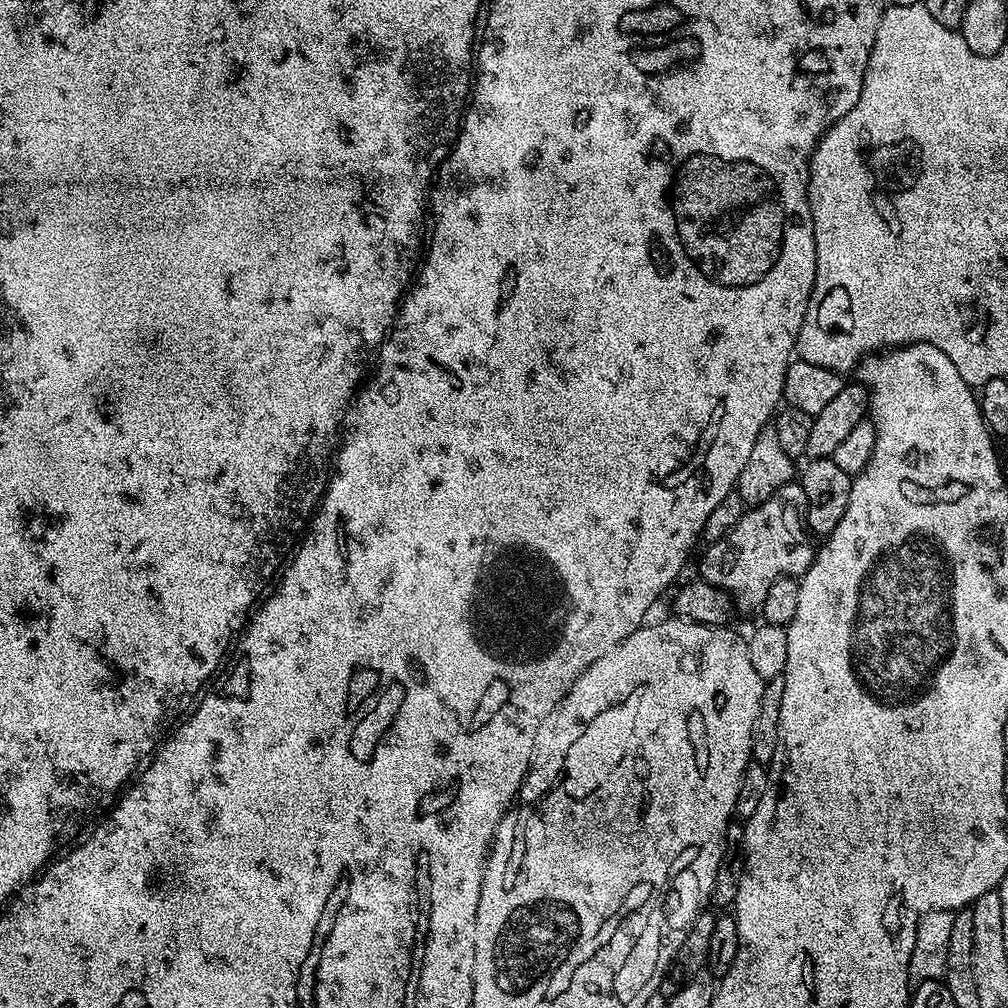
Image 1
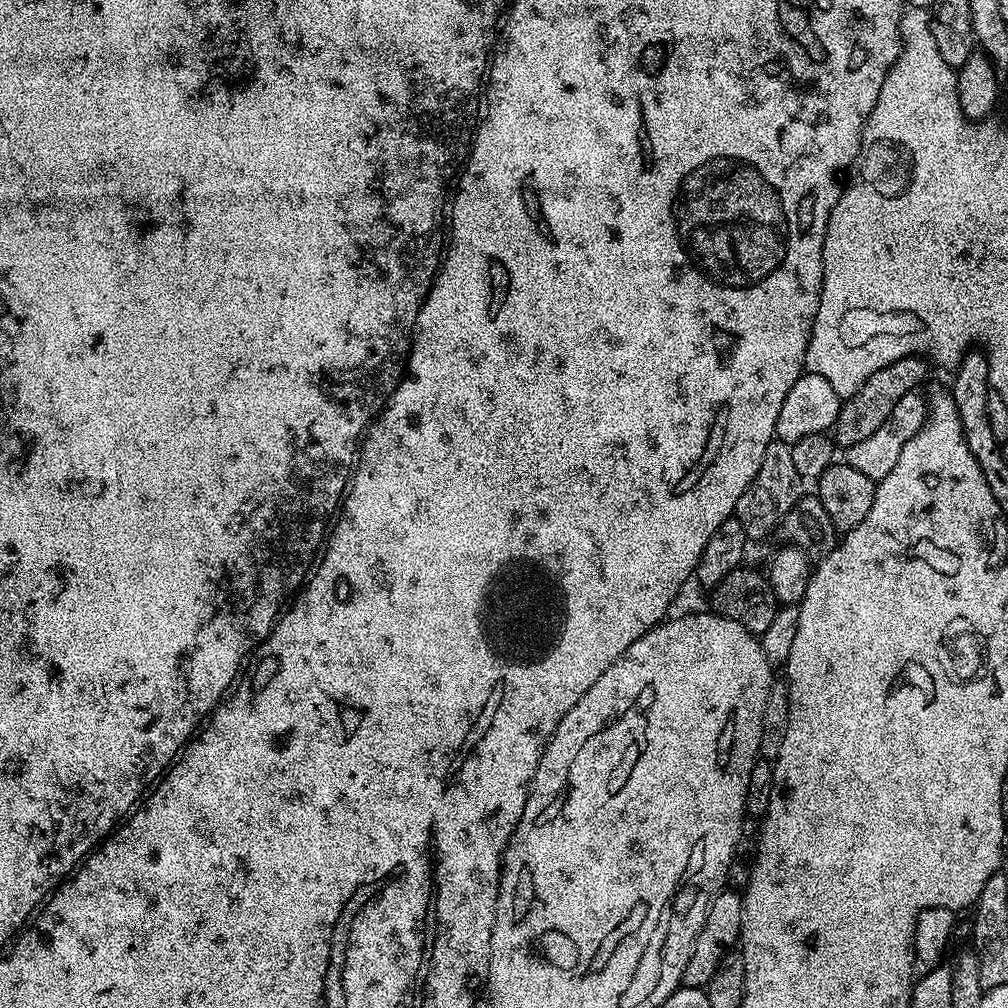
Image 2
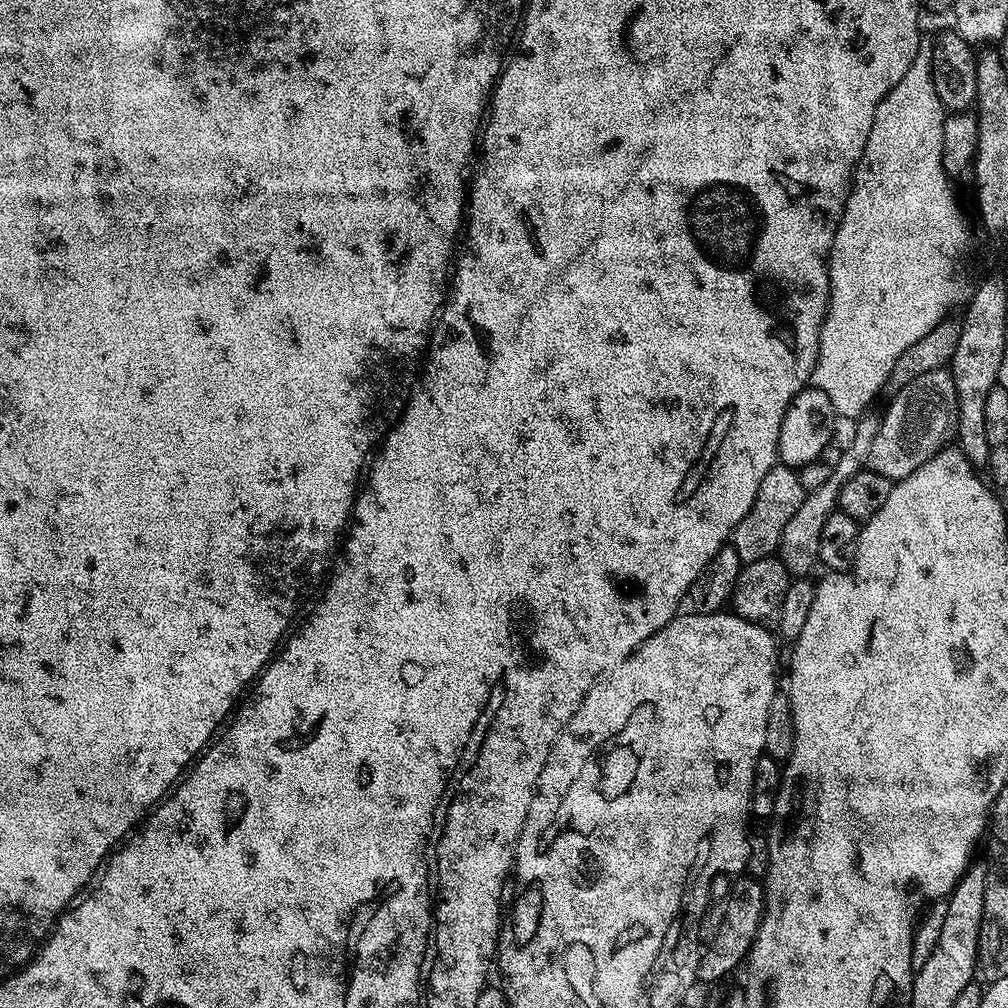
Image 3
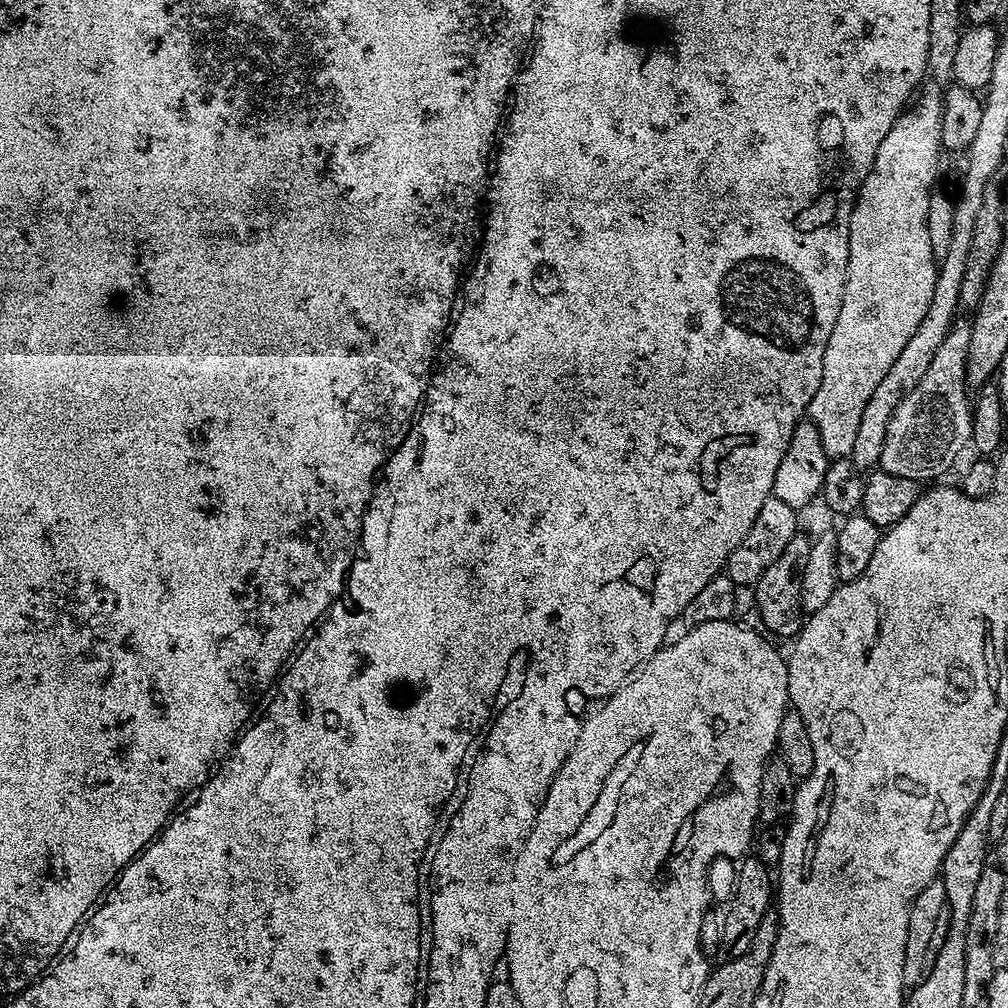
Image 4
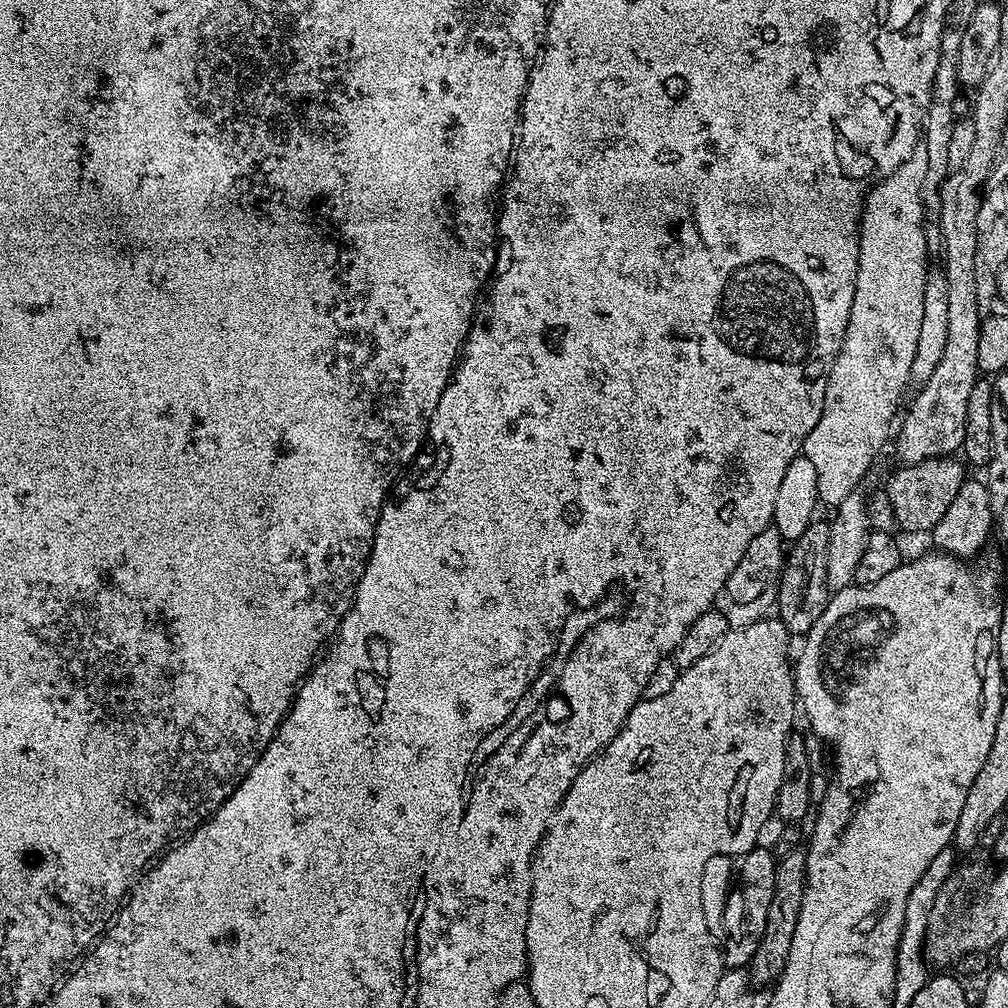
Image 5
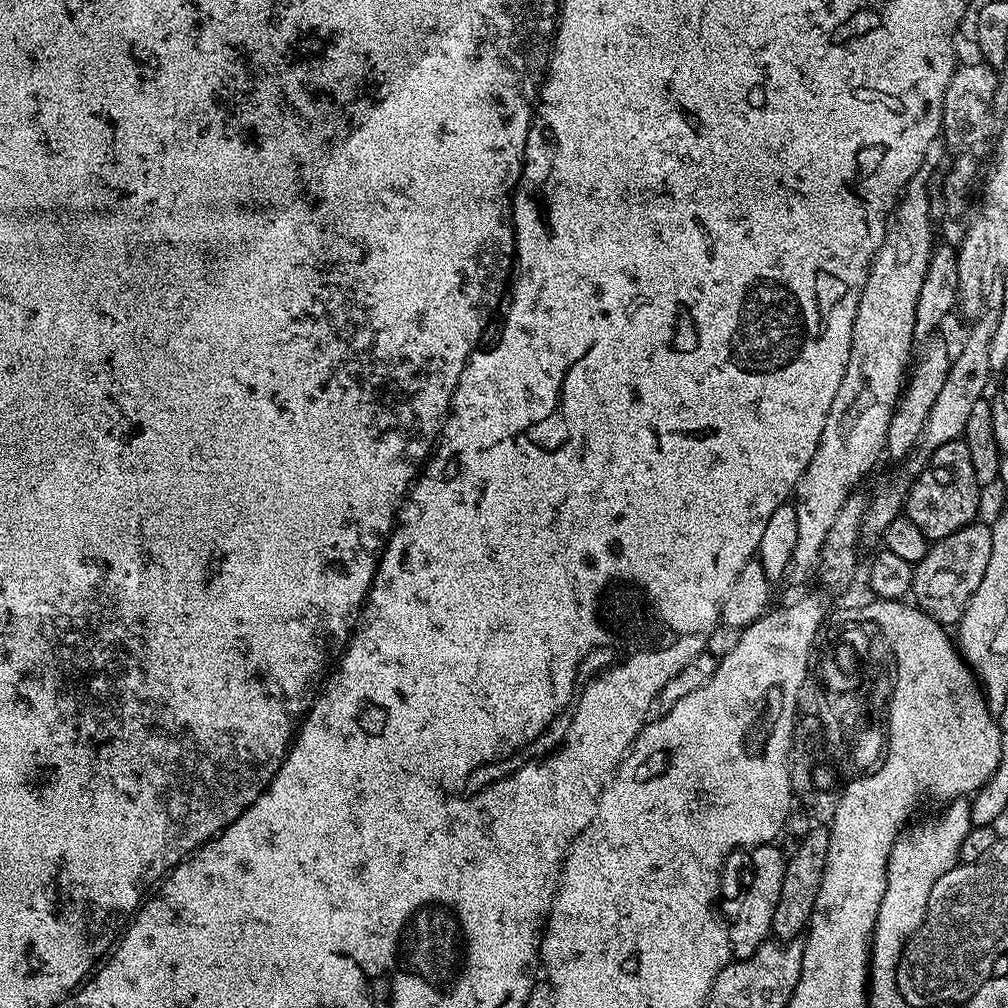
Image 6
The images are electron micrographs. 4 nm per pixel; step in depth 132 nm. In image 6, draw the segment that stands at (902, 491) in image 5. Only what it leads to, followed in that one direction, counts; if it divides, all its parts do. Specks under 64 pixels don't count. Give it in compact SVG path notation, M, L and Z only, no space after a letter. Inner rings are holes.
M964 439L946 442L937 449L928 460L928 464L911 482L912 489L909 487L906 492L906 514L910 522L914 522L914 526L918 526L918 530L922 530L922 534L928 537L929 541L942 540L977 519L976 511L980 508L982 486L974 478L974 465L970 463L970 450Z

